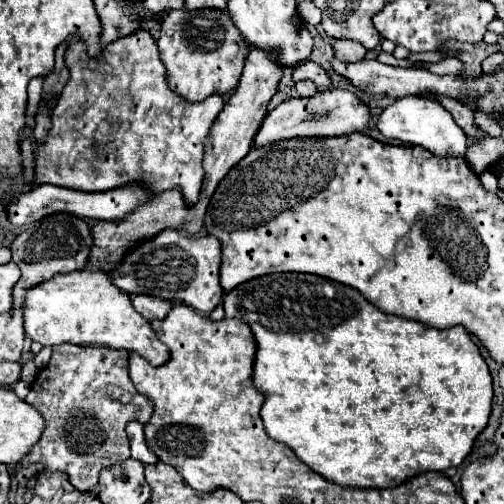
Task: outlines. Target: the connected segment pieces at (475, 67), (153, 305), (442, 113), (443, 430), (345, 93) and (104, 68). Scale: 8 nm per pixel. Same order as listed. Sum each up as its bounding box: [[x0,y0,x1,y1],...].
[[441,42,499,76],[131,294,171,320],[377,96,467,158],[223,272,491,488],[251,90,371,148],[35,28,225,204]]

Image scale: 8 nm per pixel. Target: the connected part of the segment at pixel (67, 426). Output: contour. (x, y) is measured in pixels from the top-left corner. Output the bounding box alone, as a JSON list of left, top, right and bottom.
[21,344,151,492]

